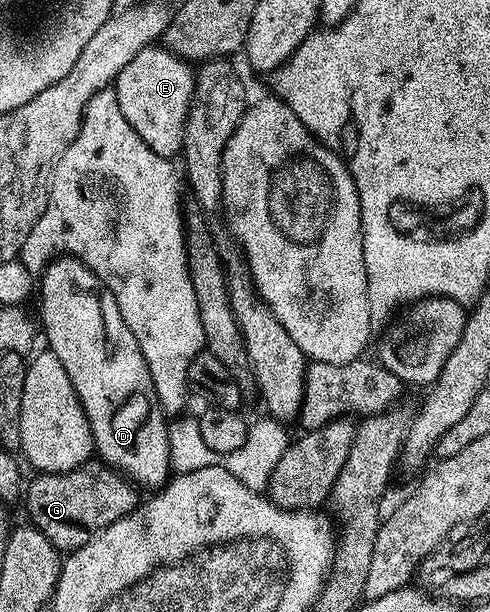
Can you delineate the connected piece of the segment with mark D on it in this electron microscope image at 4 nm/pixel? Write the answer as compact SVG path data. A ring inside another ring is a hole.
M66 255L58 256L56 259L49 262L48 267L44 269L42 275L39 277L38 296L39 292L40 316L38 315L38 320L42 325L43 339L44 336L48 339L47 347L58 358L58 362L62 362L62 366L66 366L66 374L70 374L70 382L74 386L74 390L82 402L82 410L90 422L95 455L99 457L103 463L109 464L109 466L115 468L116 471L124 473L133 484L139 486L141 489L152 488L148 490L156 490L167 484L170 479L170 473L172 472L170 442L168 441L169 421L166 419L164 411L160 409L160 403L158 402L156 391L154 390L154 382L150 378L150 370L146 366L146 358L142 358L142 350L138 350L138 338L134 338L134 334L130 334L130 326L126 326L126 322L122 322L122 310L118 306L114 294L110 294L108 287L104 285L83 262L78 258Z

